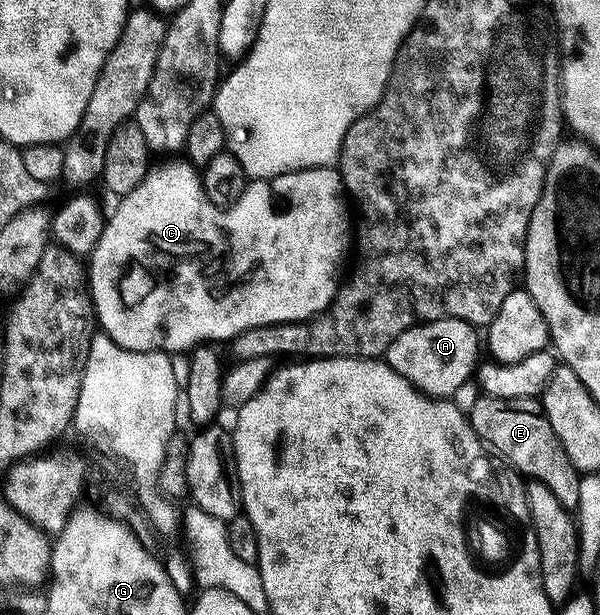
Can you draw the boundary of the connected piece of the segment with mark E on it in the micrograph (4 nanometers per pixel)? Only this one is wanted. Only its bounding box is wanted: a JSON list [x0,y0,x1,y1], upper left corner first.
[468,394,582,509]

